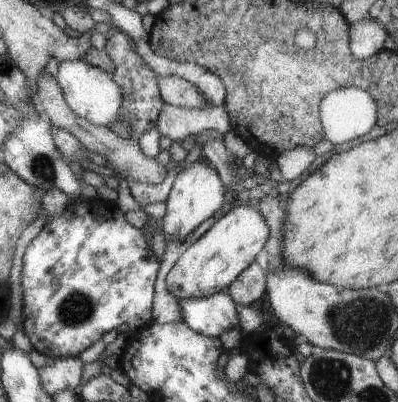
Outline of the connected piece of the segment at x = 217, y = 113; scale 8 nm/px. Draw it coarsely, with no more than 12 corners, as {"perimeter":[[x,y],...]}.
{"perimeter":[[165,103],[157,129],[175,142],[231,130],[224,105],[197,110]]}

